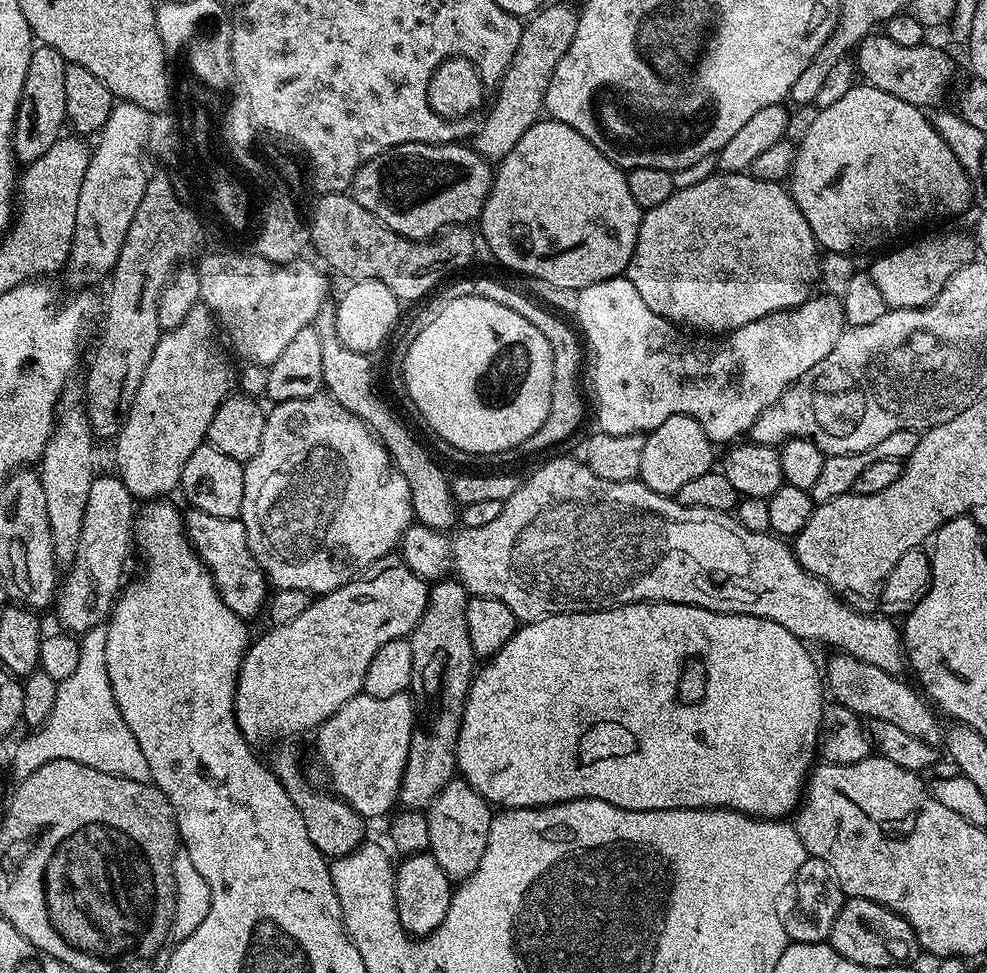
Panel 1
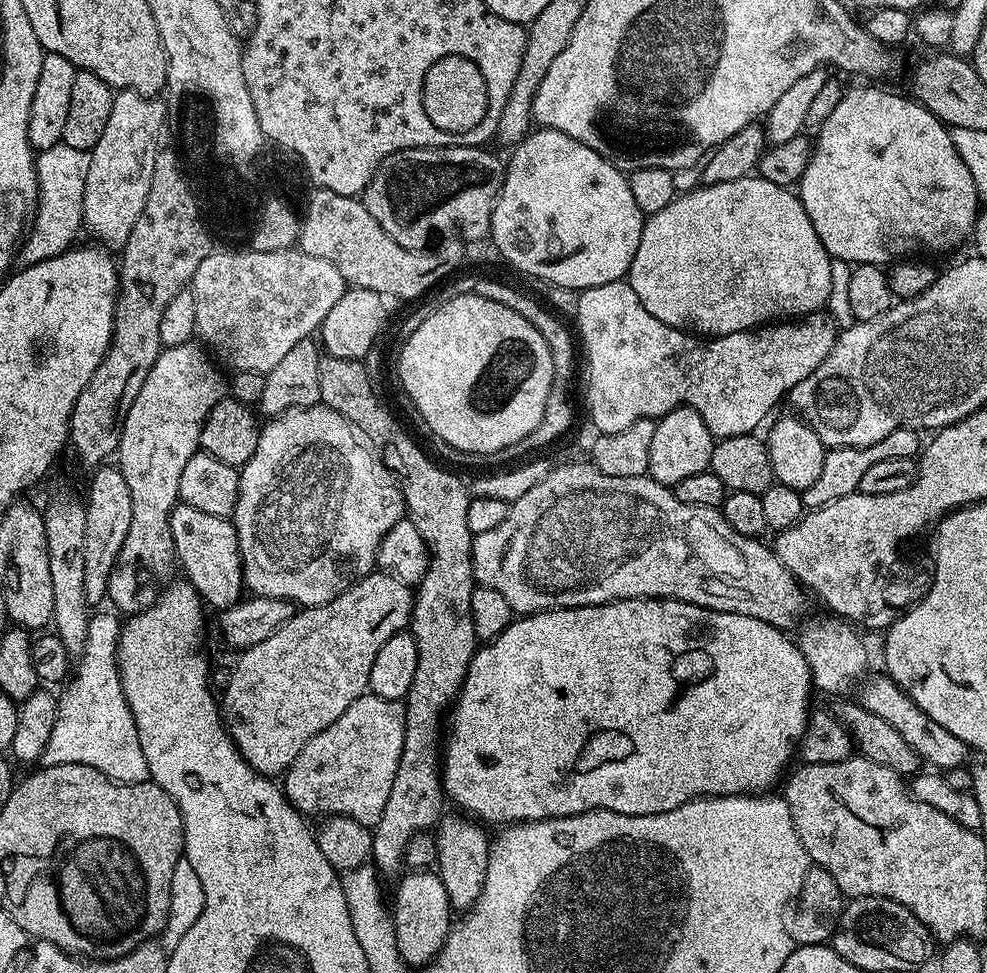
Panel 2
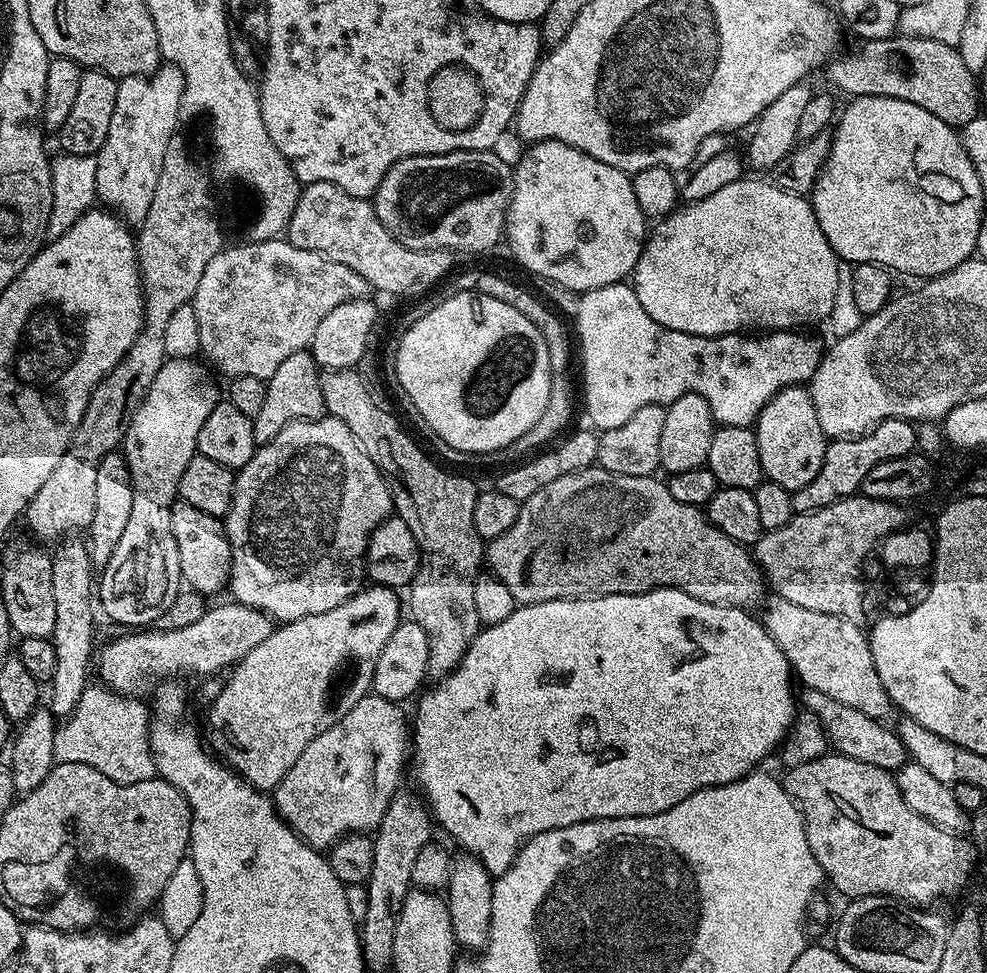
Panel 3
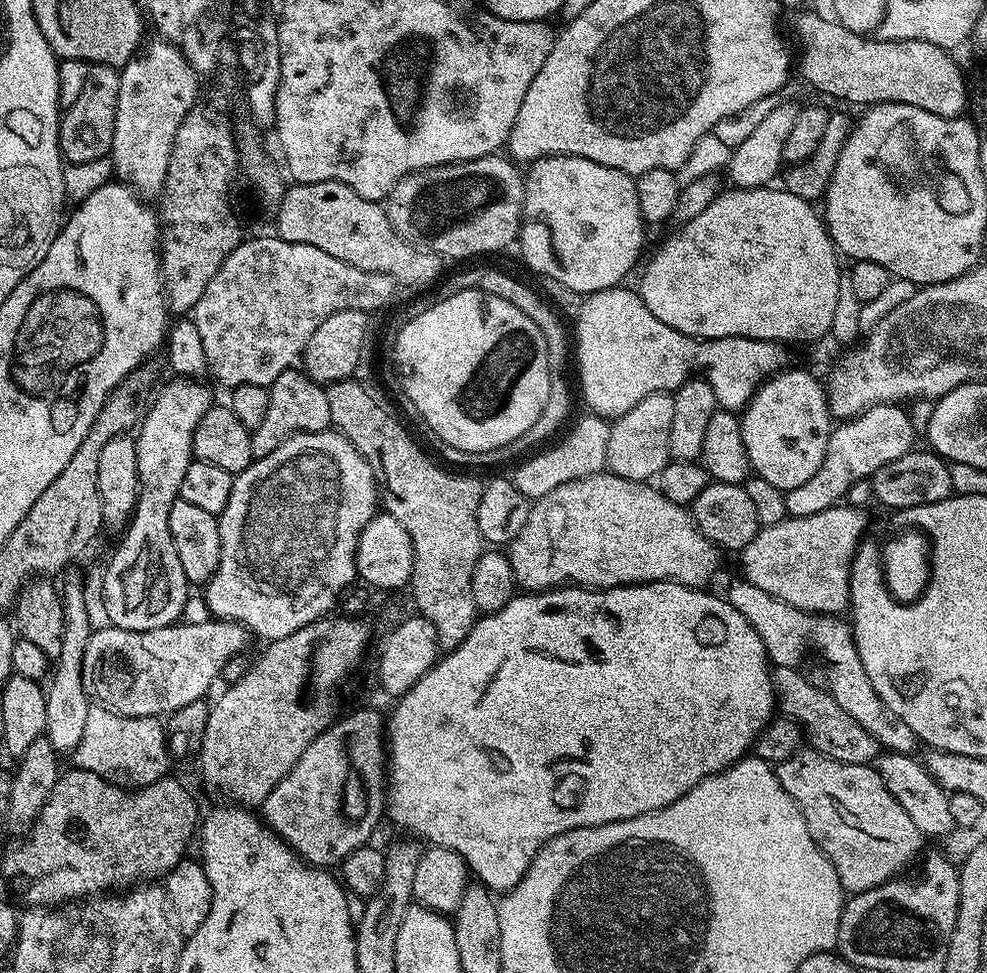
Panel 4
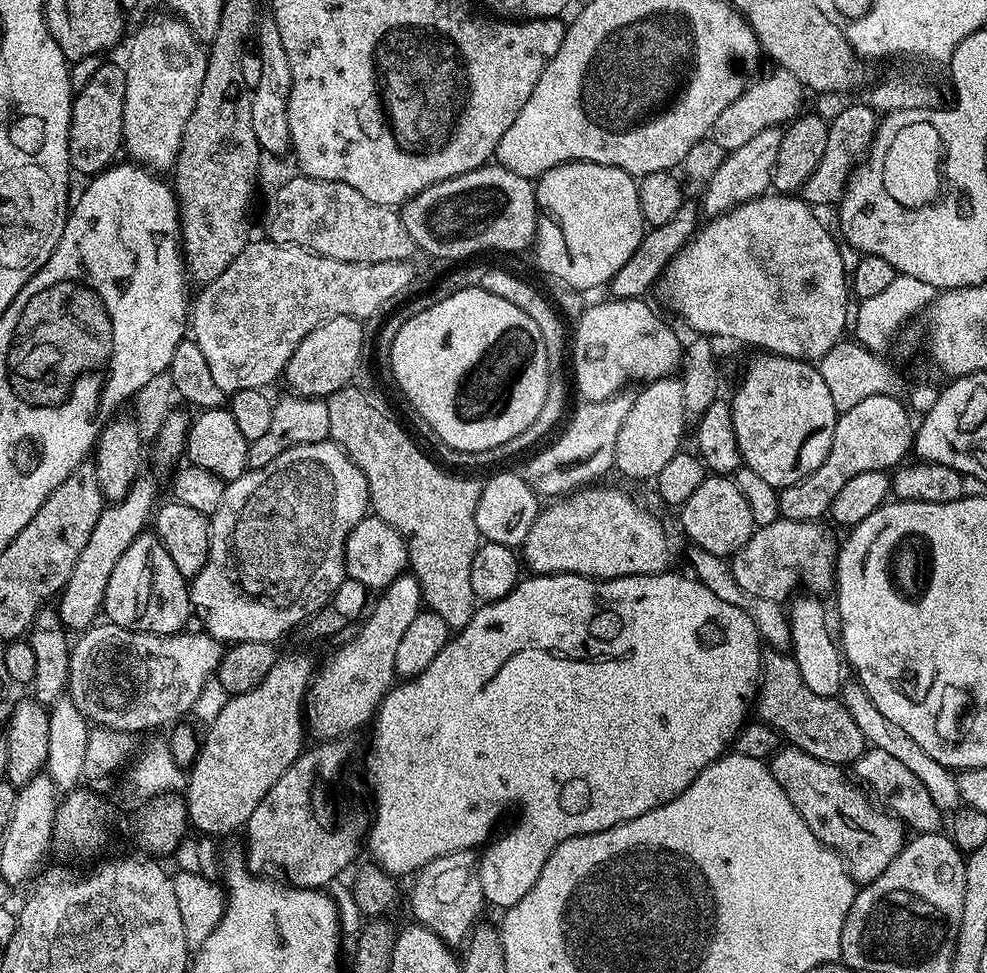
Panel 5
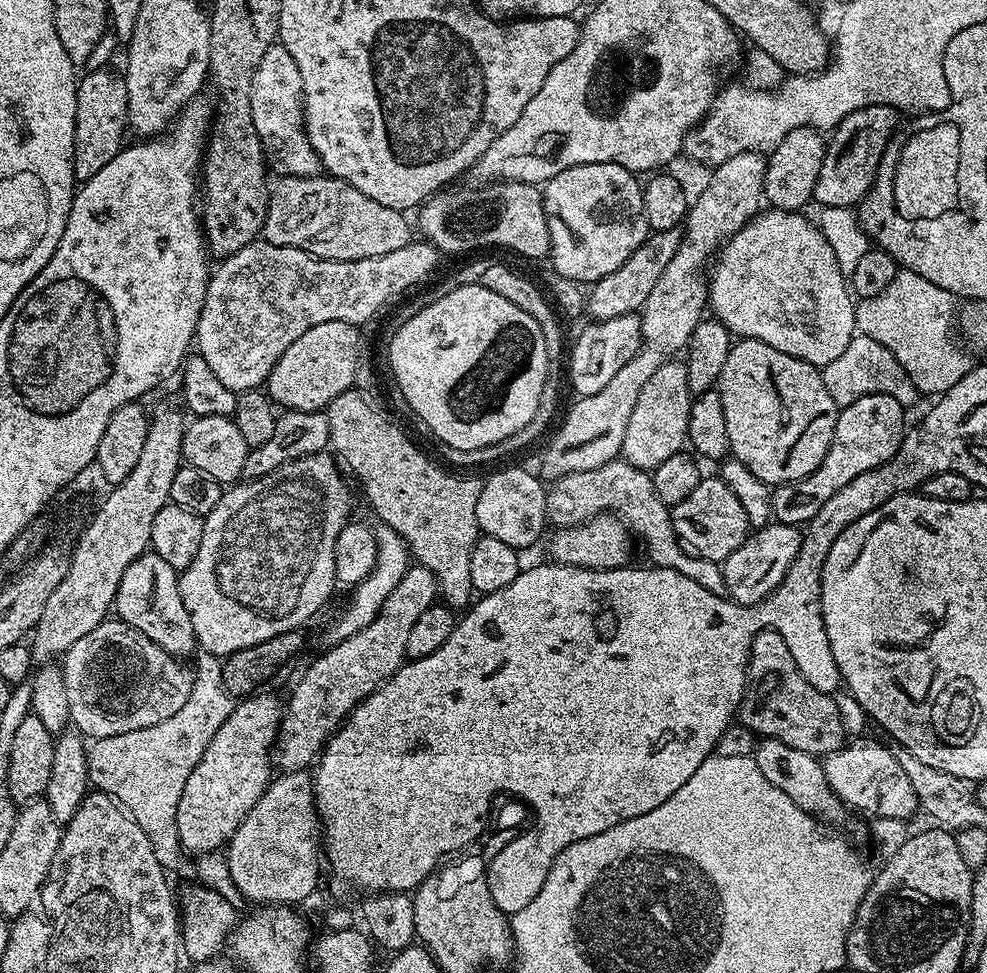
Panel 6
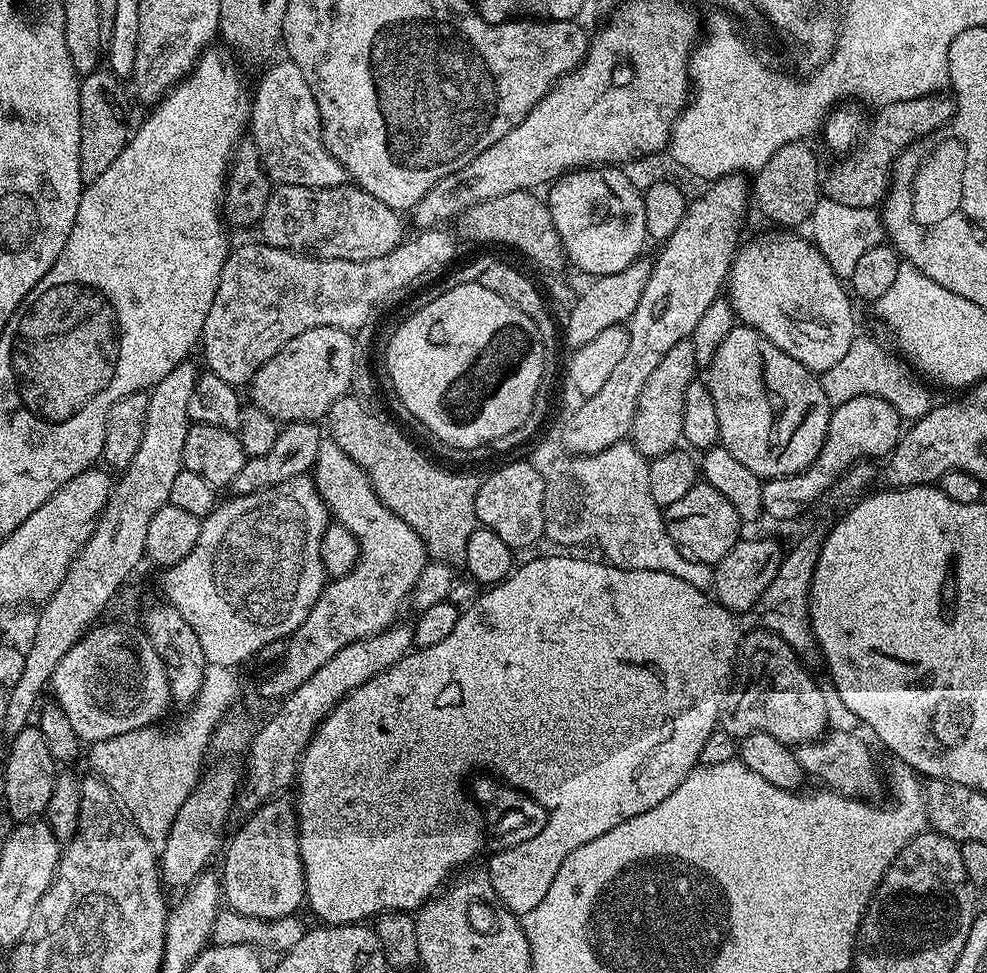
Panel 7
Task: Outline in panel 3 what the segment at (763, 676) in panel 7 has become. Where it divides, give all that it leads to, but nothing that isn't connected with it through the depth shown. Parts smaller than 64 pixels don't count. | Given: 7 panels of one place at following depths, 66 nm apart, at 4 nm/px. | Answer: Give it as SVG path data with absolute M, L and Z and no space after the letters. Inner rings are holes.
M807 689L803 693L803 707L812 712L822 722L828 735L829 745L839 755L854 758L858 762L870 762L870 766L878 766L890 773L899 772L903 764L909 763L906 746L902 746L899 735L887 728L888 724L862 714L862 710L854 710L851 706L842 706L842 702L834 702L827 694L818 694L818 690Z

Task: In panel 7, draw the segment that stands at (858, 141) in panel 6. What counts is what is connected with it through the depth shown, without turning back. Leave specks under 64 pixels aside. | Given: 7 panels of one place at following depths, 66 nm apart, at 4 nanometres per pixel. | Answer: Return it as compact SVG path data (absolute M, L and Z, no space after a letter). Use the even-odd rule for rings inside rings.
M933 94L914 98L906 102L890 102L881 104L875 109L876 121L872 125L867 125L862 139L843 157L841 164L833 166L822 180L822 192L825 197L833 199L834 202L840 202L845 206L854 206L860 208L875 209L888 195L888 186L892 174L892 166L896 163L898 157L911 146L914 141L925 136L932 135L938 128L944 127L952 118L954 104L947 95Z

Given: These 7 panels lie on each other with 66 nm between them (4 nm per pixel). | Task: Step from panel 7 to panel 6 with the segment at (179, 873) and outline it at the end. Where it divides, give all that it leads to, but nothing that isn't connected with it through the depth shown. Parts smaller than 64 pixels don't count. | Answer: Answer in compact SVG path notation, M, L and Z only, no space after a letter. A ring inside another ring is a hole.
M266 691L241 699L235 705L190 773L176 812L177 834L185 853L223 849L238 826L242 826L246 814L254 810L254 802L262 798L272 783L282 700Z

